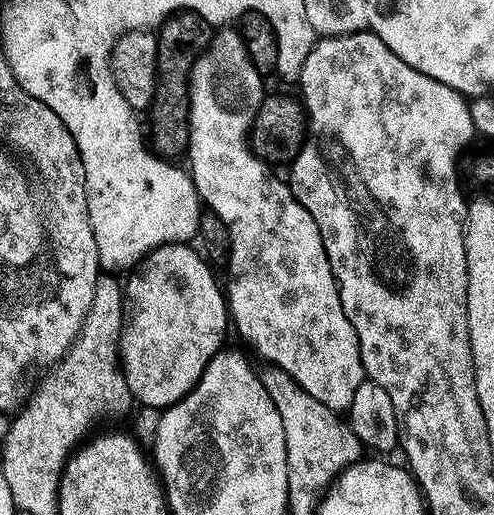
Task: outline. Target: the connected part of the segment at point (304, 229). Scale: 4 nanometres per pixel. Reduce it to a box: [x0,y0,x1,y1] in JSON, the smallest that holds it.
[187,26,365,410]

